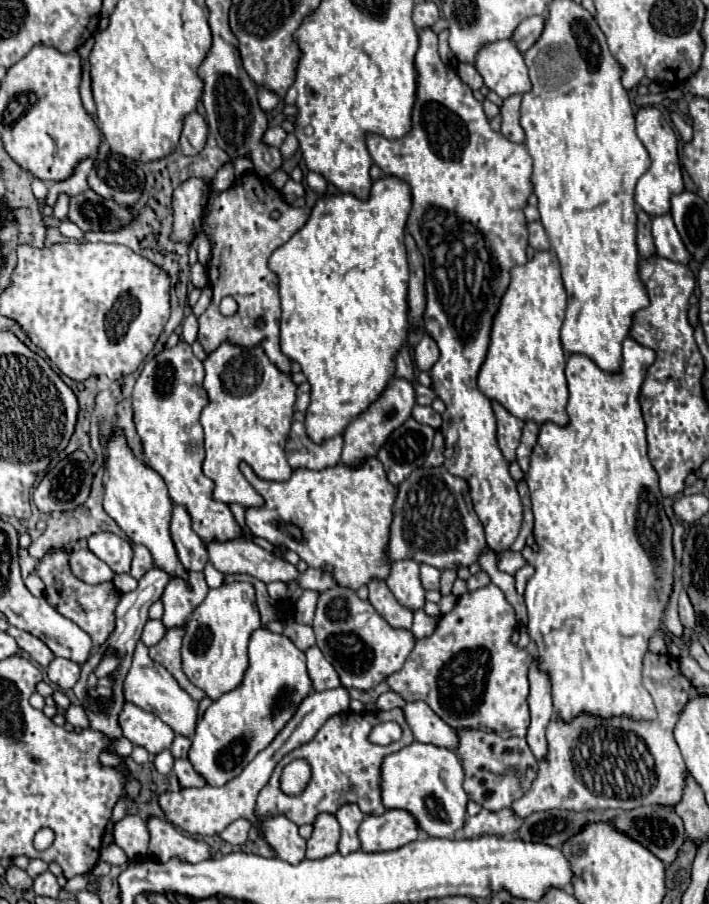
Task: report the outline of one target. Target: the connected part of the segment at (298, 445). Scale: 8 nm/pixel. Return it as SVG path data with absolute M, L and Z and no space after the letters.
M293 421L291 433L285 445L285 455L293 469L319 471L325 467L335 467L341 461L341 447L343 447L341 435L317 445L307 437L305 425L299 421Z

